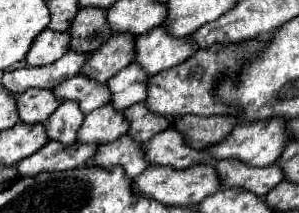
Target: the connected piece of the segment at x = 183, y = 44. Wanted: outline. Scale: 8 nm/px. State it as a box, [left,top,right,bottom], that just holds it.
[137,27,199,73]

